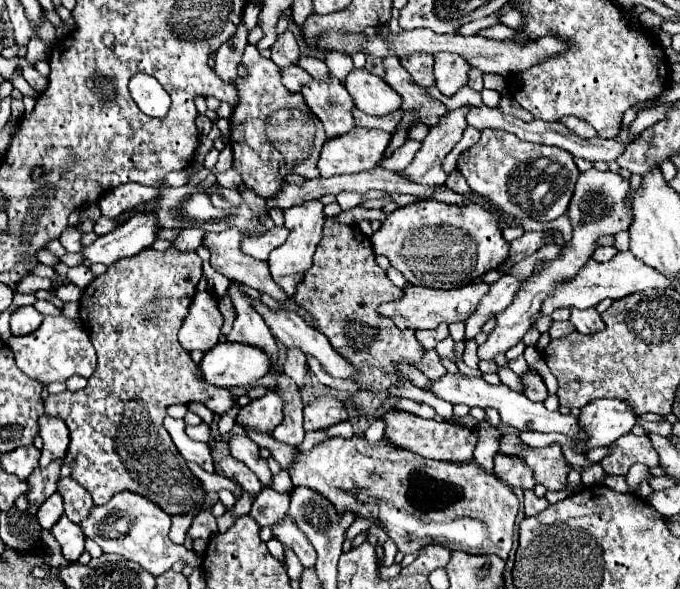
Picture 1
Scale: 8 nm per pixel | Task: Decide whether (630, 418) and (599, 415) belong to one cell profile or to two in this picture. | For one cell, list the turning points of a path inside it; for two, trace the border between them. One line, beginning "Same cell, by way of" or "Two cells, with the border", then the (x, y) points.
Same cell, by way of (614, 418)

